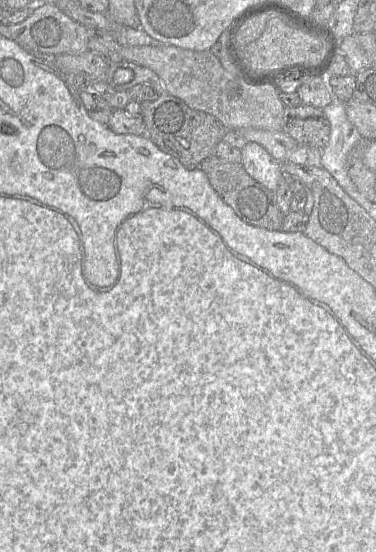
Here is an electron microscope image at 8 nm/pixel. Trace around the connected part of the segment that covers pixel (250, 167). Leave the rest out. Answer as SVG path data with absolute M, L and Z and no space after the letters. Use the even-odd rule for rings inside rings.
M247 142L240 151L240 164L249 176L275 192L285 177L282 163L277 162L261 145L254 142Z

